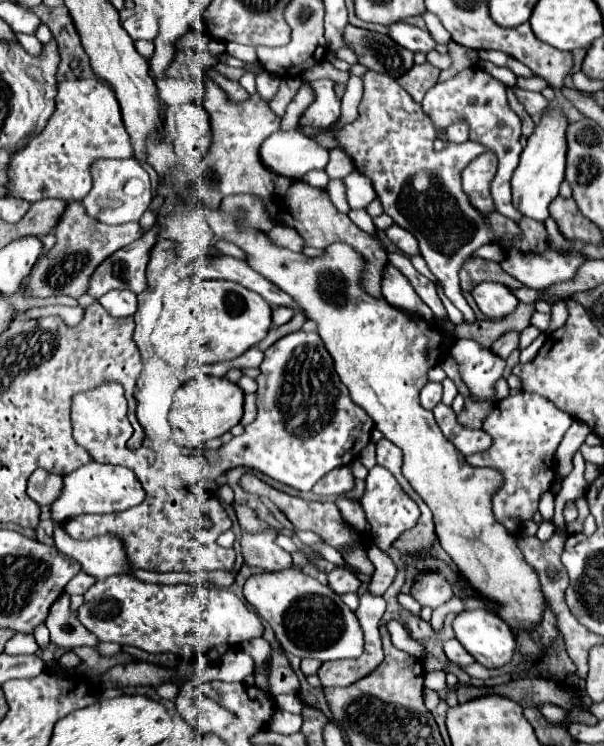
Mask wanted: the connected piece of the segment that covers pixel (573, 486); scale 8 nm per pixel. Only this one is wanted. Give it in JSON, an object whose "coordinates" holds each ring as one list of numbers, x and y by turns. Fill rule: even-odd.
{"coordinates":[[580,451,574,455,573,465,572,472,563,480,561,490,555,496,554,523,556,523,556,527,560,527,560,531,566,527,563,515,565,504,570,500,584,496,588,488,584,479,585,460]]}

